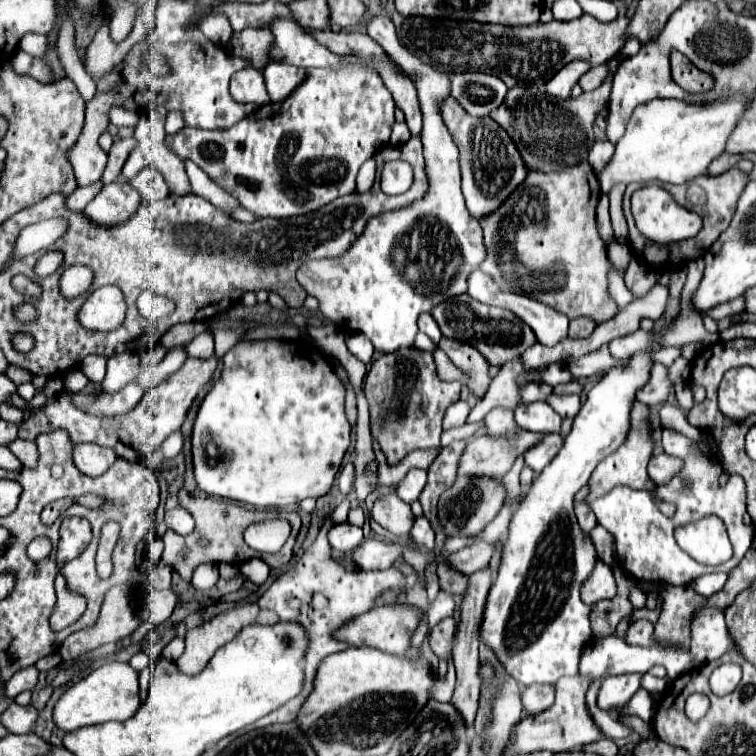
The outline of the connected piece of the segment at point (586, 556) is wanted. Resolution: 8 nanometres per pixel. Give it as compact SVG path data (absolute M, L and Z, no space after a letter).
M652 343L644 351L638 351L628 359L622 367L612 367L588 393L586 403L582 405L580 413L574 419L572 431L564 439L562 449L558 451L556 459L544 467L544 471L532 481L530 491L520 501L518 509L512 515L508 527L508 539L502 543L502 559L498 567L496 581L490 587L484 615L480 623L480 639L486 647L492 649L496 659L504 665L506 673L512 675L518 683L550 683L558 681L568 671L578 671L578 659L592 639L590 629L590 605L580 599L580 585L592 571L596 563L596 549L590 539L586 539L580 531L580 525L574 515L572 497L580 491L590 475L592 469L608 455L612 455L626 439L630 431L630 409L636 399L636 393L650 381L650 371L654 367L652 355L662 345Z

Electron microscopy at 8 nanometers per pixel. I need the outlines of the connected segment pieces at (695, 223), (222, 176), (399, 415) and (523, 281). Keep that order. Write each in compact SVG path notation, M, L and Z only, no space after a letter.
M656 185L642 187L632 195L632 217L636 221L636 229L642 233L642 237L646 237L648 241L658 243L658 245L684 241L688 237L694 237L702 229L702 219L698 213L678 207L676 203L672 203L672 197Z
M358 67L340 71L316 69L308 71L306 81L286 101L262 105L230 129L204 131L184 127L176 135L166 137L166 147L182 161L194 161L218 187L236 197L252 215L284 219L316 211L342 195L354 193L360 165L388 145L394 125L394 107L394 99L376 71Z
M416 347L378 357L364 379L364 391L370 403L370 431L384 445L388 465L396 465L422 445L440 445L444 411L460 399L460 383L440 381L432 353Z
M588 161L576 167L566 167L564 171L558 171L554 175L528 173L524 183L516 187L494 213L488 213L480 219L486 247L486 259L480 263L480 271L490 275L494 283L502 287L502 291L520 293L536 301L548 303L550 307L556 307L558 311L568 315L568 319L584 315L590 317L594 323L608 321L616 315L618 305L608 293L608 269L612 267L612 263L606 255L604 241L600 239L596 229L598 199L598 179Z

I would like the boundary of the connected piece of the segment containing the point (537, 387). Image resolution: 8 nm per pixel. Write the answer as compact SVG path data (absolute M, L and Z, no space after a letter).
M530 383L526 389L522 389L522 403L542 401L552 393L552 387L546 383Z

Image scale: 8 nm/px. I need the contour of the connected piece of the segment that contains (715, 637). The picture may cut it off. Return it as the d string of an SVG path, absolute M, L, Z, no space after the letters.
M700 607L700 611L692 615L690 629L690 651L696 665L710 663L736 647L728 635L724 615L718 607Z

